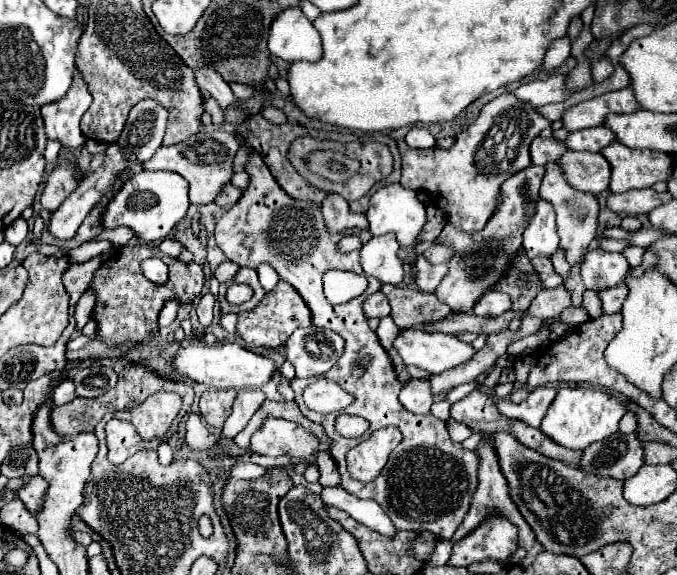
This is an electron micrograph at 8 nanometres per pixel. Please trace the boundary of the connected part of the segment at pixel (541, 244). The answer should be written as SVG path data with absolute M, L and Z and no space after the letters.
M539 198L535 204L535 214L531 216L525 232L523 232L523 248L527 256L533 258L537 254L551 256L559 246L557 226L555 226L555 208Z

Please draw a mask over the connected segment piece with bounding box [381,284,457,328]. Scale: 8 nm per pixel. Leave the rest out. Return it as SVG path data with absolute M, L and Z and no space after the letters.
M383 284L381 290L389 298L391 318L399 328L413 328L417 324L427 326L457 314L447 304L439 302L435 294L425 294L425 292L391 286L391 284Z

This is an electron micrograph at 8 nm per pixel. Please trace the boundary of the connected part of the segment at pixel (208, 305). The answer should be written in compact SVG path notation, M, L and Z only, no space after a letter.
M203 294L201 302L197 304L197 316L203 326L209 326L213 320L213 304L215 304L213 294Z

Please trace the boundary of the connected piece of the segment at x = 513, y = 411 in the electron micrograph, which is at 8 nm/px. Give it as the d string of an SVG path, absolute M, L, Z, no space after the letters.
M541 386L541 388L535 388L525 402L521 404L513 404L509 400L501 400L497 404L499 412L503 412L503 416L507 418L515 418L515 420L521 420L533 428L539 428L541 426L541 420L543 416L547 414L551 402L555 400L555 394L557 394L557 388L553 386Z

